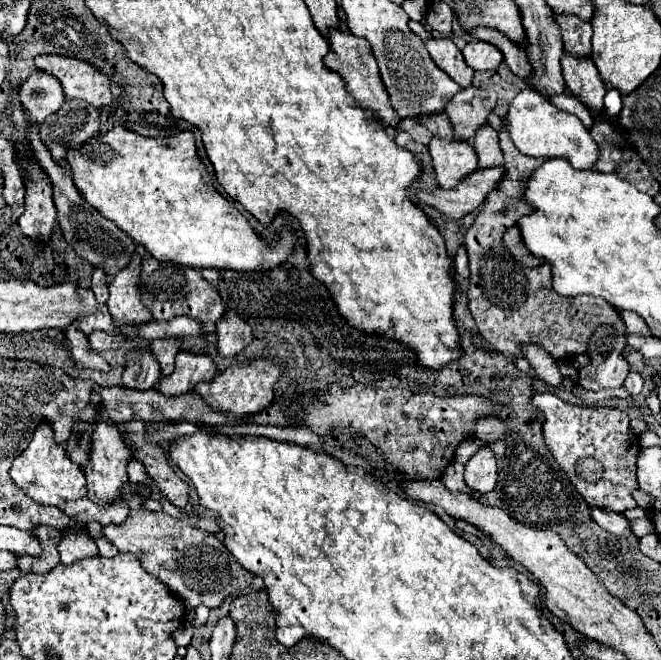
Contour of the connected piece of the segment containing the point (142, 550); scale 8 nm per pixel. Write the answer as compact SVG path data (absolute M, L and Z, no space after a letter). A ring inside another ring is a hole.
M132 510L128 522L120 526L104 526L104 536L118 546L120 552L134 554L144 570L166 584L186 608L196 608L200 604L216 608L226 596L248 590L256 578L236 562L216 534L192 528L186 520L178 520L166 512Z

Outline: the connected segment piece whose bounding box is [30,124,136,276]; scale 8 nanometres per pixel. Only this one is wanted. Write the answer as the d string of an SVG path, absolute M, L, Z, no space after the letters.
M30 124L30 142L32 142L32 148L34 148L36 156L38 156L38 162L42 164L44 172L52 180L54 204L58 208L58 224L60 224L60 228L64 232L64 240L74 248L74 252L80 258L88 260L94 268L102 268L108 276L114 276L120 268L124 268L124 264L130 262L130 256L134 254L134 246L136 244L114 222L110 222L96 208L92 208L84 200L84 196L80 196L80 190L74 186L72 178L68 178L64 174L64 166L50 160L48 150L44 150L44 146L42 146L42 142L38 138L38 126L32 126L32 124Z

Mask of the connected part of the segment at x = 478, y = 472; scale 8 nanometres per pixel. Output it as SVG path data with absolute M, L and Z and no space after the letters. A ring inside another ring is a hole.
M484 444L466 464L464 482L480 494L490 492L496 486L496 454L488 444Z

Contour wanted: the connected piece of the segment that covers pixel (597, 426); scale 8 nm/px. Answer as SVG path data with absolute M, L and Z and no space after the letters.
M534 392L532 406L544 414L546 426L544 440L548 444L548 450L552 452L558 466L566 472L572 486L584 496L584 500L590 506L602 506L610 508L618 514L636 508L636 500L632 498L632 490L638 488L636 482L636 456L640 452L640 440L630 432L630 418L626 412L618 408L598 408L598 406L580 406L580 404L568 404L562 402L558 396L550 392Z

